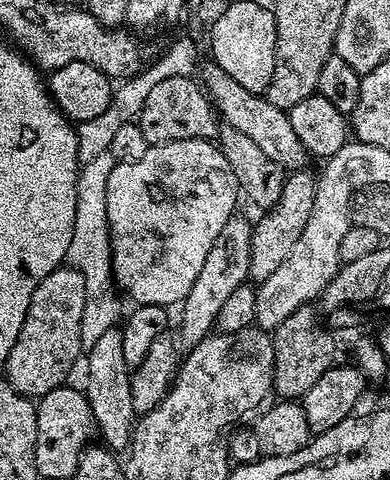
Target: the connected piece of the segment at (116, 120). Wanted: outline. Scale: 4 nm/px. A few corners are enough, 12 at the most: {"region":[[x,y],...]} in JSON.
{"region":[[178,39],[117,88],[92,121],[77,124],[79,164],[110,150],[164,77],[190,75],[194,43]]}

